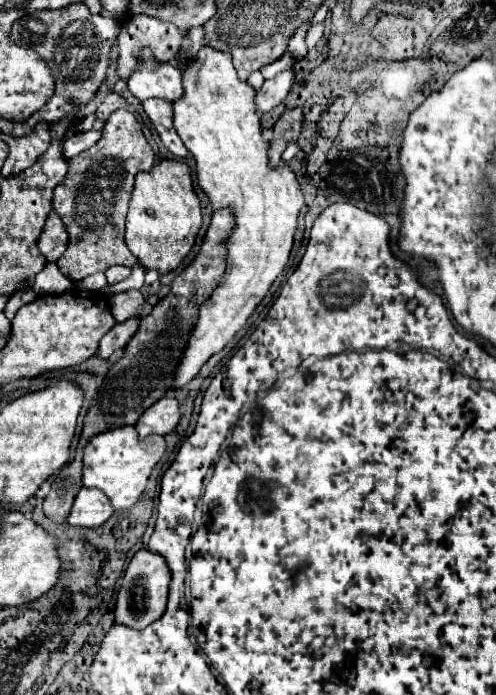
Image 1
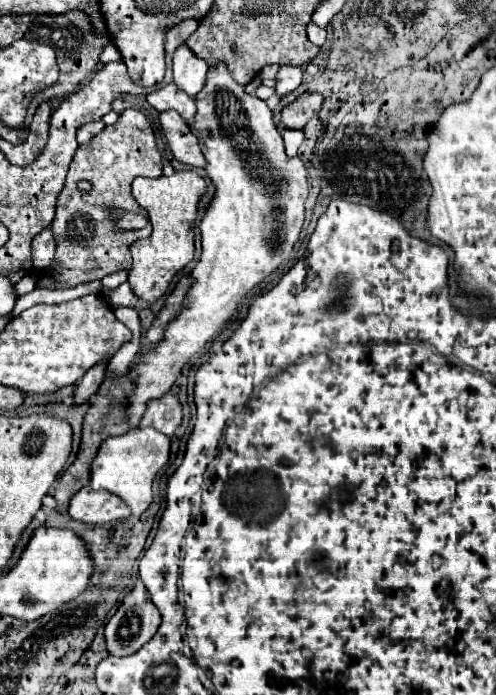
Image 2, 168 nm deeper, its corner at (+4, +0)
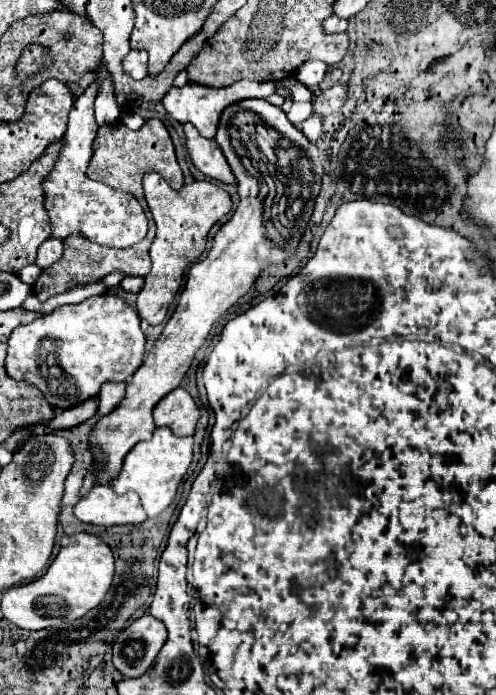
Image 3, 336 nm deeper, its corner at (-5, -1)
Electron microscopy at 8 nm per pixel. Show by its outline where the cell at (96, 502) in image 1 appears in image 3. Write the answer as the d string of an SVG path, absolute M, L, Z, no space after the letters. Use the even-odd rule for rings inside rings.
M93 486L75 506L75 516L81 522L95 526L141 524L147 514L135 492L115 494L109 486Z

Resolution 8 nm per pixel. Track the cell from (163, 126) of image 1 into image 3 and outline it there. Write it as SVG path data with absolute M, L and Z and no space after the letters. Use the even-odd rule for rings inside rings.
M185 124L183 126L185 130L185 136L187 136L187 150L189 150L189 156L191 156L191 162L209 178L213 180L219 180L219 182L225 182L225 184L233 184L237 186L235 182L235 176L219 148L219 144L215 140L207 140L203 138L197 128Z

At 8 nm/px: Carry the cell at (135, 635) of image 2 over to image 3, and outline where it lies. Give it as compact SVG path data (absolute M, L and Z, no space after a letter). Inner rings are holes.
M151 614L135 620L127 630L119 632L113 644L113 666L125 678L139 678L155 662L165 644L167 630Z

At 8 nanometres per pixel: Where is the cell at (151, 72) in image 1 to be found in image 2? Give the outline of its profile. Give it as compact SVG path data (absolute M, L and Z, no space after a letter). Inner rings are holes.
M168 83L152 93L146 95L146 101L156 109L156 111L166 111L166 109L176 109L182 119L192 121L194 113L196 113L196 105L194 105L194 97L186 95L182 89L176 87L176 83Z

